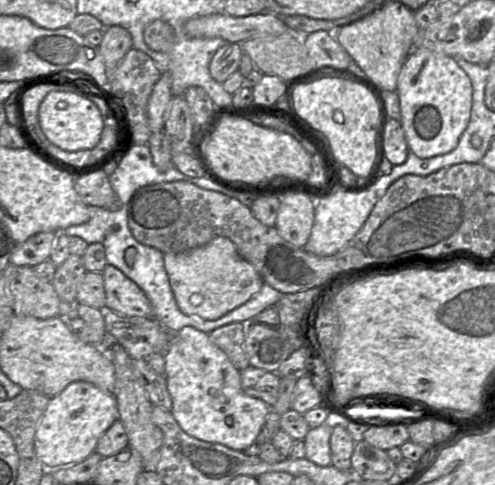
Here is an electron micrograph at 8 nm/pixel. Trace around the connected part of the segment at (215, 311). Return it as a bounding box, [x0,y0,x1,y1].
[164,236,264,320]

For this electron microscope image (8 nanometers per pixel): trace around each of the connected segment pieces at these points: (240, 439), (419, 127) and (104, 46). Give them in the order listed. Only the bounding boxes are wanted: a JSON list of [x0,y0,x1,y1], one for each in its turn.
[[164,326,271,451],[397,47,473,158],[98,26,133,71]]

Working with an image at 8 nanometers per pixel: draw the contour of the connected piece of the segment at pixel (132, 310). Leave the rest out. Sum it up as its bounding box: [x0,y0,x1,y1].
[102,264,153,317]

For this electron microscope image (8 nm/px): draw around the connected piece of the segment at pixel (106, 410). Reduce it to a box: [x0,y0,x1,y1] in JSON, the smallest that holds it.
[35,381,119,469]

